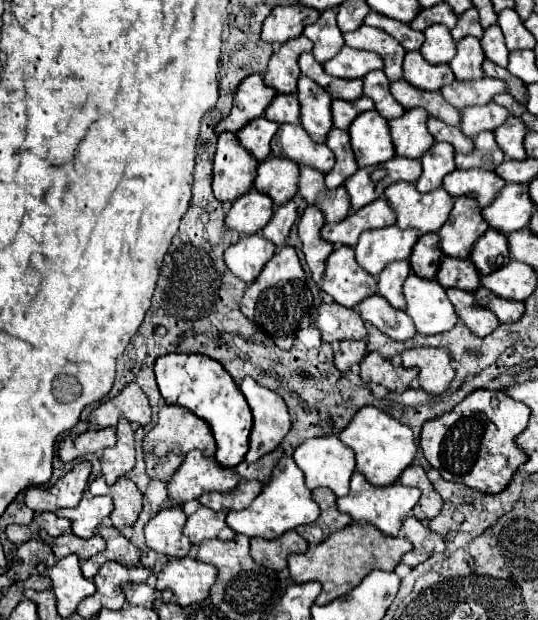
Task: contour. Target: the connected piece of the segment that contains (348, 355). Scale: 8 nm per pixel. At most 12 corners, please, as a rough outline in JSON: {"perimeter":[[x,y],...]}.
{"perimeter":[[343,340],[335,350],[335,366],[351,370],[367,354],[365,340]]}

